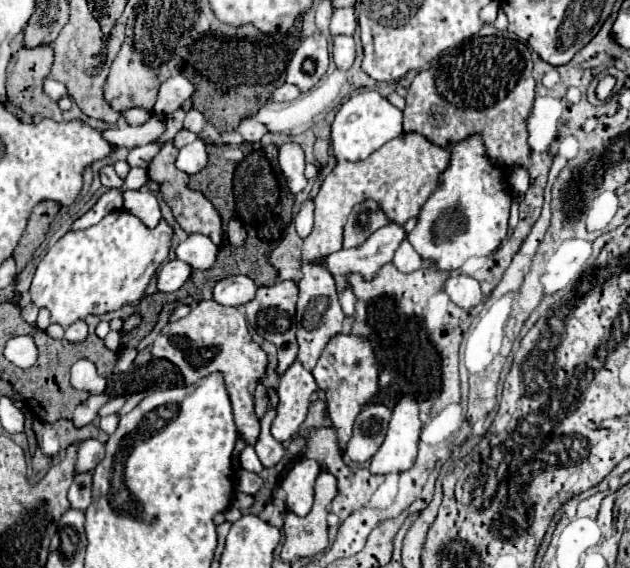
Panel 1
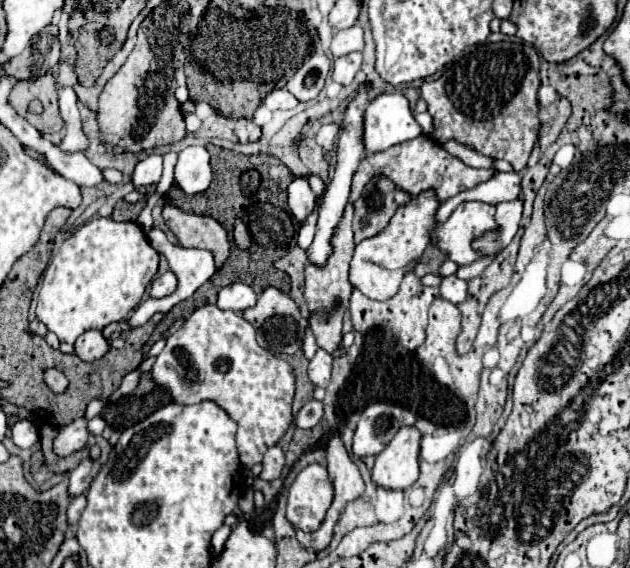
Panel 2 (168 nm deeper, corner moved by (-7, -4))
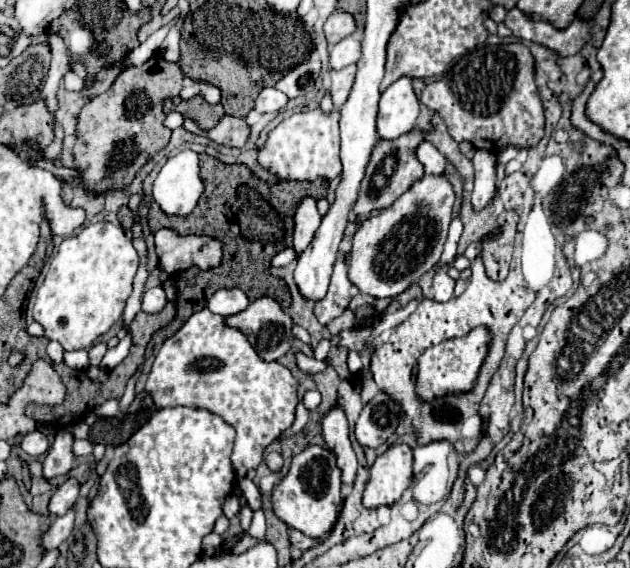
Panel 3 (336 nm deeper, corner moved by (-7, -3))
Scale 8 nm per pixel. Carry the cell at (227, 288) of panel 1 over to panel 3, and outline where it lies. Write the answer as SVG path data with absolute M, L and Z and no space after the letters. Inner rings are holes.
M220 289L208 301L208 309L222 317L236 315L246 307L248 307L248 297L242 289Z

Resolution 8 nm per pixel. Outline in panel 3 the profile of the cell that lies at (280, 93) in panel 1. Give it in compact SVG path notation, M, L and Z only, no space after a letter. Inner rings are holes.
M266 87L262 89L262 93L258 95L256 99L256 111L258 113L270 113L270 111L280 111L282 107L286 107L288 103L288 97L284 93L280 93L278 89L274 87Z

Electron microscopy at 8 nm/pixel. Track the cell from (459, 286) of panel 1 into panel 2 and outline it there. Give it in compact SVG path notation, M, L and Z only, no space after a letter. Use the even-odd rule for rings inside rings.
M448 276L440 284L440 294L444 300L452 304L462 304L468 298L468 282L458 280L456 276Z

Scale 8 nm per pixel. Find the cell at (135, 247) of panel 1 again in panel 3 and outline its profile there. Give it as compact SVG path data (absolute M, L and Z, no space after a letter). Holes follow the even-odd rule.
M100 221L88 225L82 233L60 243L58 255L50 261L42 287L34 303L34 321L44 327L50 341L58 341L64 351L88 349L120 317L126 299L132 293L132 281L138 271L138 253L122 227Z

